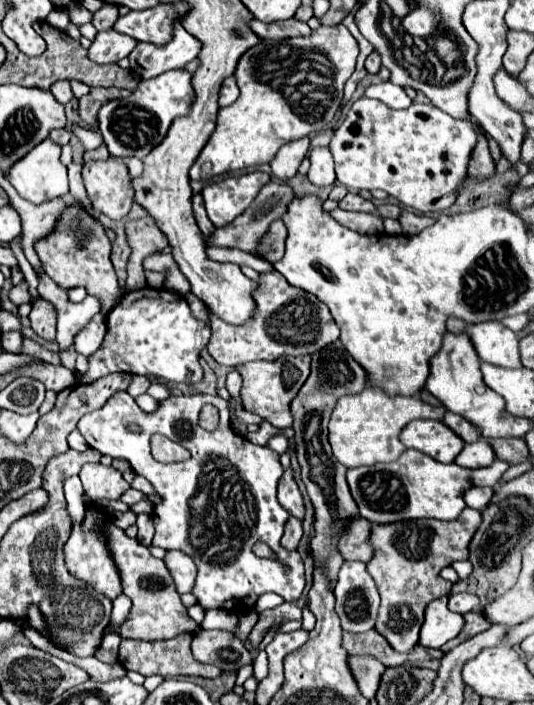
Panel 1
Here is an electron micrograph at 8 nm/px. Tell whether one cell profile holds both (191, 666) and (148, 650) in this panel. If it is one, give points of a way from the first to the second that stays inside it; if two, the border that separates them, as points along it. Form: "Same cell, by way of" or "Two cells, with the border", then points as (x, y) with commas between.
Same cell, by way of (166, 665)

